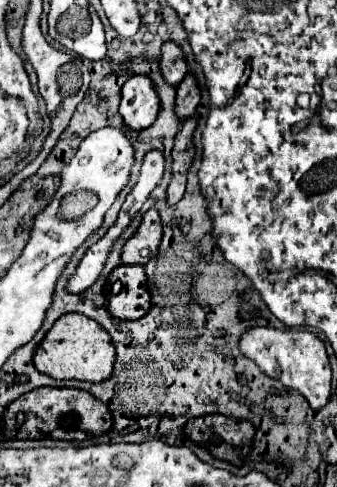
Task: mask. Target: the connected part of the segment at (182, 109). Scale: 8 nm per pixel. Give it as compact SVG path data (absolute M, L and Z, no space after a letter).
M188 74L176 88L176 108L174 108L174 112L176 112L178 120L184 122L184 120L192 118L198 102L200 102L200 90L196 86L194 76Z

